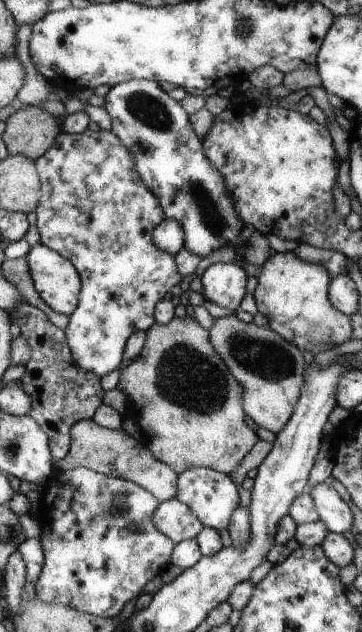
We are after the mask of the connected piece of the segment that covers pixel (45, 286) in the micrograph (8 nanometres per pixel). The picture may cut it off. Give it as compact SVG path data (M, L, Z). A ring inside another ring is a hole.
M41 242L30 247L25 257L34 288L40 295L40 298L44 300L52 310L62 314L72 315L73 312L77 310L78 294L80 294L81 291L81 278L78 276L76 268L74 268L73 262Z

